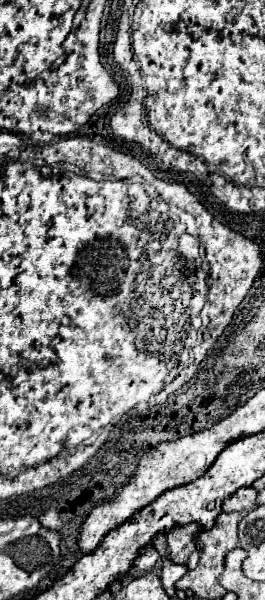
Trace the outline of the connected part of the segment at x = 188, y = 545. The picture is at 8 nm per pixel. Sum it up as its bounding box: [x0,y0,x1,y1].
[166,524,200,564]

